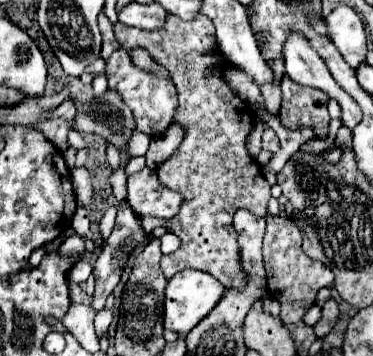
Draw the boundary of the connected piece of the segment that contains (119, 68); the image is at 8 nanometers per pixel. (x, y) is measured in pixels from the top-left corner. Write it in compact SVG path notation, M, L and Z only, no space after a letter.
M116 50L108 58L106 78L108 78L108 88L114 88L122 96L122 102L132 108L136 130L154 136L154 134L162 134L170 126L170 122L176 114L176 108L178 108L176 90L172 84L168 86L168 84L160 84L158 80L152 80L152 76L148 72L136 68L130 62L130 56L126 50Z

